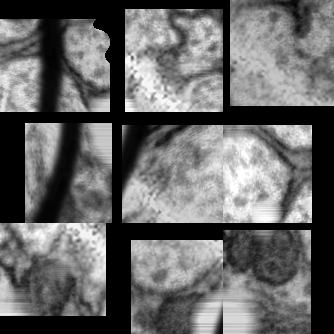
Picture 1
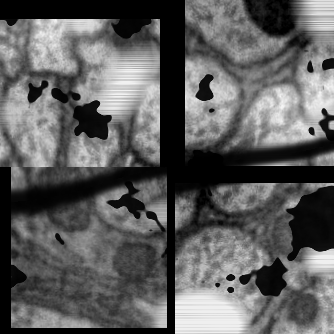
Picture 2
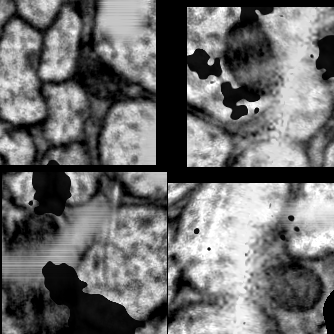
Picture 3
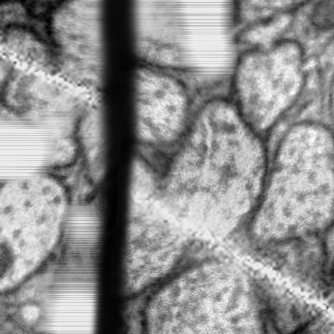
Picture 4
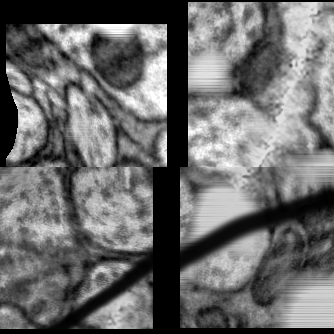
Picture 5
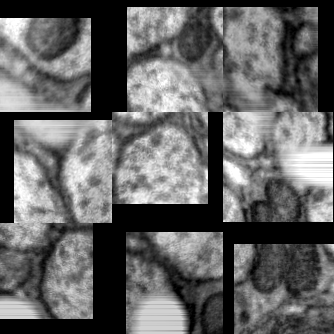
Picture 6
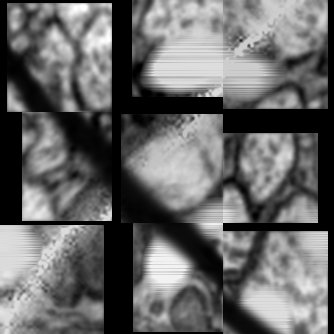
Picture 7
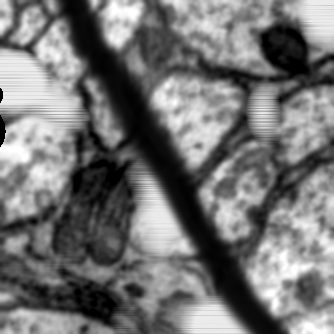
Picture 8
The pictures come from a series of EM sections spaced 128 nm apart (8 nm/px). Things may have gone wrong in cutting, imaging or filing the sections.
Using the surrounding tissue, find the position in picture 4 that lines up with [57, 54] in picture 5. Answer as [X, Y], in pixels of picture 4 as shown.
[300, 15]

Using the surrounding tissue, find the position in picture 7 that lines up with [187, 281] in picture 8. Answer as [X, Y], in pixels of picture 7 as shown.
[195, 289]

